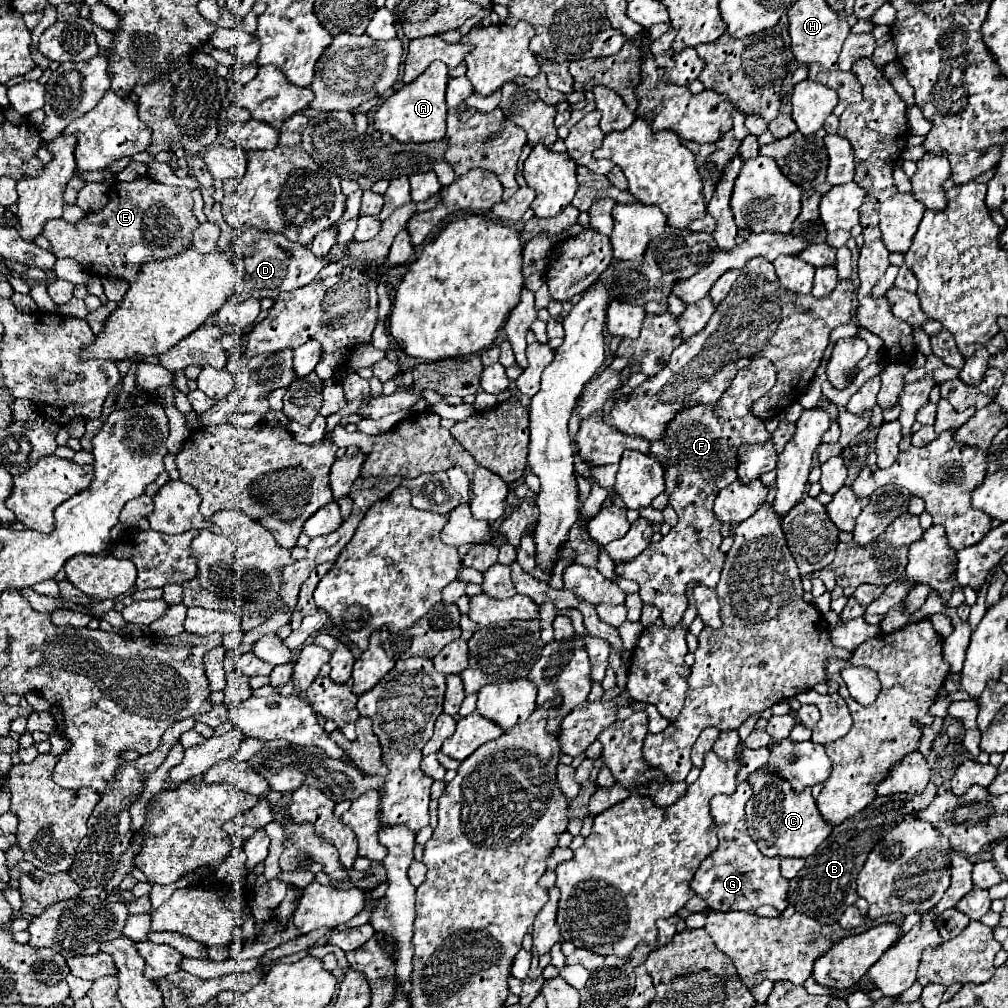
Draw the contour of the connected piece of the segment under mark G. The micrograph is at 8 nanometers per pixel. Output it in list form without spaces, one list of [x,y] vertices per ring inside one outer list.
[[[741,782],[733,796],[715,796],[711,800],[711,814],[717,824],[719,846],[699,866],[691,880],[691,888],[699,894],[711,910],[753,910],[769,904],[779,912],[787,908],[787,880],[779,872],[779,856],[767,858],[755,846],[755,840],[747,834],[745,802],[751,798],[751,784]]]

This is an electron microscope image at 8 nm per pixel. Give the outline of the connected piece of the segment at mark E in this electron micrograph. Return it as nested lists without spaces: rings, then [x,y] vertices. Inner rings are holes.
[[[133,180],[115,182],[107,196],[109,202],[101,210],[85,214],[77,224],[63,222],[61,218],[45,222],[41,234],[49,240],[51,252],[55,252],[57,258],[73,258],[95,276],[113,276],[133,282],[147,260],[163,260],[189,248],[193,230],[199,226],[191,210],[193,198],[189,188],[165,186],[153,180]]]

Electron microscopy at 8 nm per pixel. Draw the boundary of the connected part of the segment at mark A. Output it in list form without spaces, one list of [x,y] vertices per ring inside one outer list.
[[[433,62],[415,82],[403,86],[393,96],[389,96],[375,112],[375,130],[391,134],[399,142],[433,142],[445,136],[445,88],[447,88],[447,66],[443,62]]]

